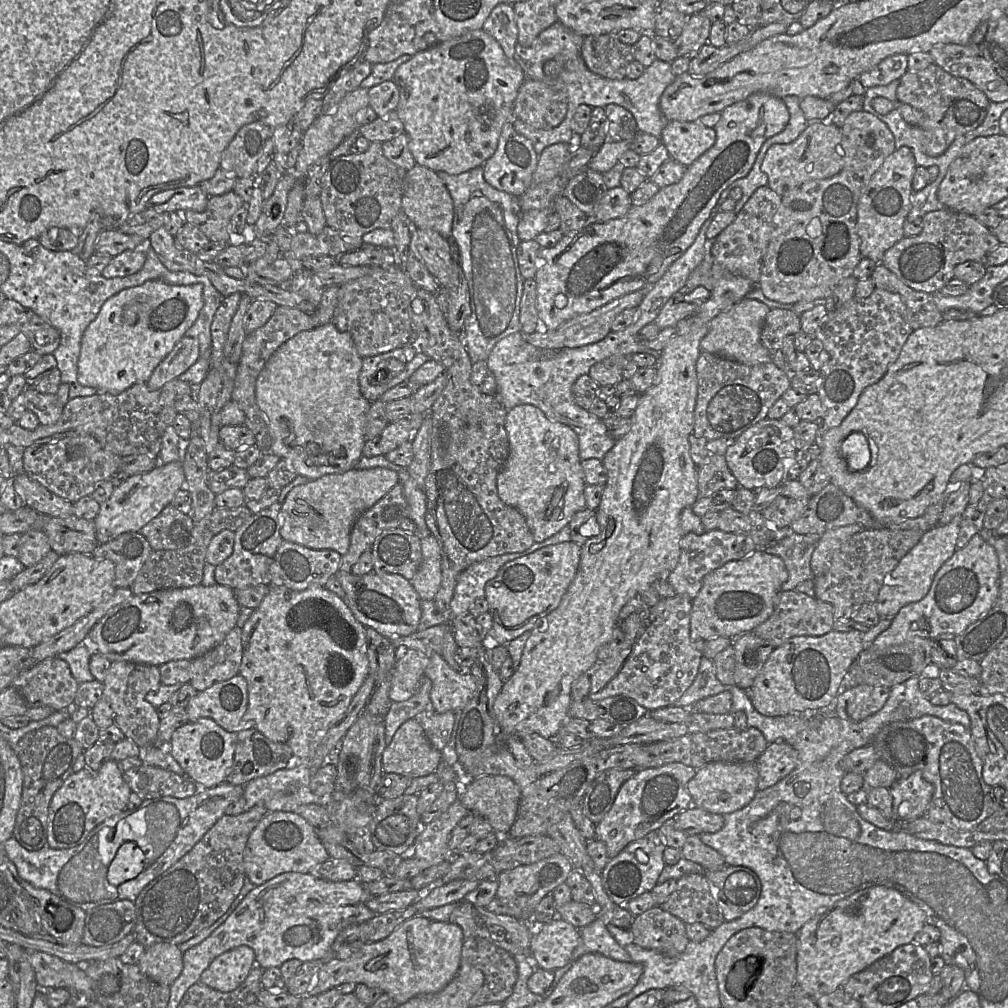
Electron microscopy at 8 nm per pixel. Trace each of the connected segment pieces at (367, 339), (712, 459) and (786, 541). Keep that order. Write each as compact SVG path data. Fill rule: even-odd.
M398 262L376 266L367 275L339 286L332 323L339 331L351 334L362 358L402 348L413 340L410 308L418 289Z
M709 454L697 465L700 497L709 497L723 489L736 489L738 482L728 468L724 455Z
M790 527L778 531L781 532L781 538L765 551L784 561L788 579L781 586L781 591L794 590L800 583L814 577L811 570L811 557L820 535L796 534Z

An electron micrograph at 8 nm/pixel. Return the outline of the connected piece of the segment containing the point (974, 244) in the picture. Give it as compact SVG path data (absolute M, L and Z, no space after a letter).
M944 208L927 213L920 234L904 236L885 252L881 263L910 288L933 294L954 278L957 265L977 261L986 266L989 254L999 245L992 231L974 216Z

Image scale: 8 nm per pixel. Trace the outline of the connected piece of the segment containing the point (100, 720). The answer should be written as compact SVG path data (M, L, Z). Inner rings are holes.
M113 661L103 681L100 700L90 710L90 717L100 729L118 727L125 738L133 741L140 749L153 746L159 735L160 718L157 709L146 701L148 692L161 685L159 666L127 661Z

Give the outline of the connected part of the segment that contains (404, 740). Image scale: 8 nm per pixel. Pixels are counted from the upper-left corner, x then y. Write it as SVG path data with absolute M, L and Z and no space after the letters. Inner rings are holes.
M415 718L406 721L383 753L383 773L410 778L433 773L442 760L441 751L428 740Z

